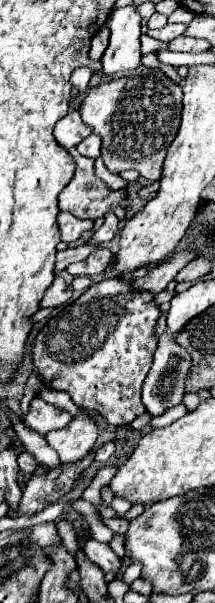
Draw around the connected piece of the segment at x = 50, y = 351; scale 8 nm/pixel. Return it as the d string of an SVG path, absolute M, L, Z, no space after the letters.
M119 278L93 284L37 334L33 364L43 382L67 392L77 406L97 410L109 424L129 426L145 412L141 386L157 348L155 326L161 316L153 298L155 294L135 292L131 282Z

